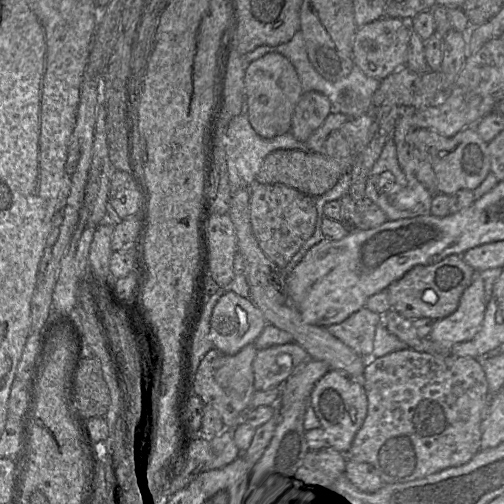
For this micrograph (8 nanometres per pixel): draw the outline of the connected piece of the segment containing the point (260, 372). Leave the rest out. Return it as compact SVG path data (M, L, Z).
M295 341L257 351L253 361L254 389L282 386L308 359L305 349Z

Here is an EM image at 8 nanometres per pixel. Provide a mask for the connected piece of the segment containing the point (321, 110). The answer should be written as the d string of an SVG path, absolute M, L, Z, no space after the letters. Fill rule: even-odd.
M317 92L303 93L295 107L290 132L294 138L306 143L332 112L329 99Z

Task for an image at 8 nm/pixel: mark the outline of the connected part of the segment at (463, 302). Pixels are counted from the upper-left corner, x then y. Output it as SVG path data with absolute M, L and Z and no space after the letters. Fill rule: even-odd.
M476 271L470 285L463 291L456 310L443 319L433 321L431 341L457 344L471 340L484 319L486 300L482 271Z

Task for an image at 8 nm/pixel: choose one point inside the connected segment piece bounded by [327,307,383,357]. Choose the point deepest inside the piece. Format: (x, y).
(357, 331)

